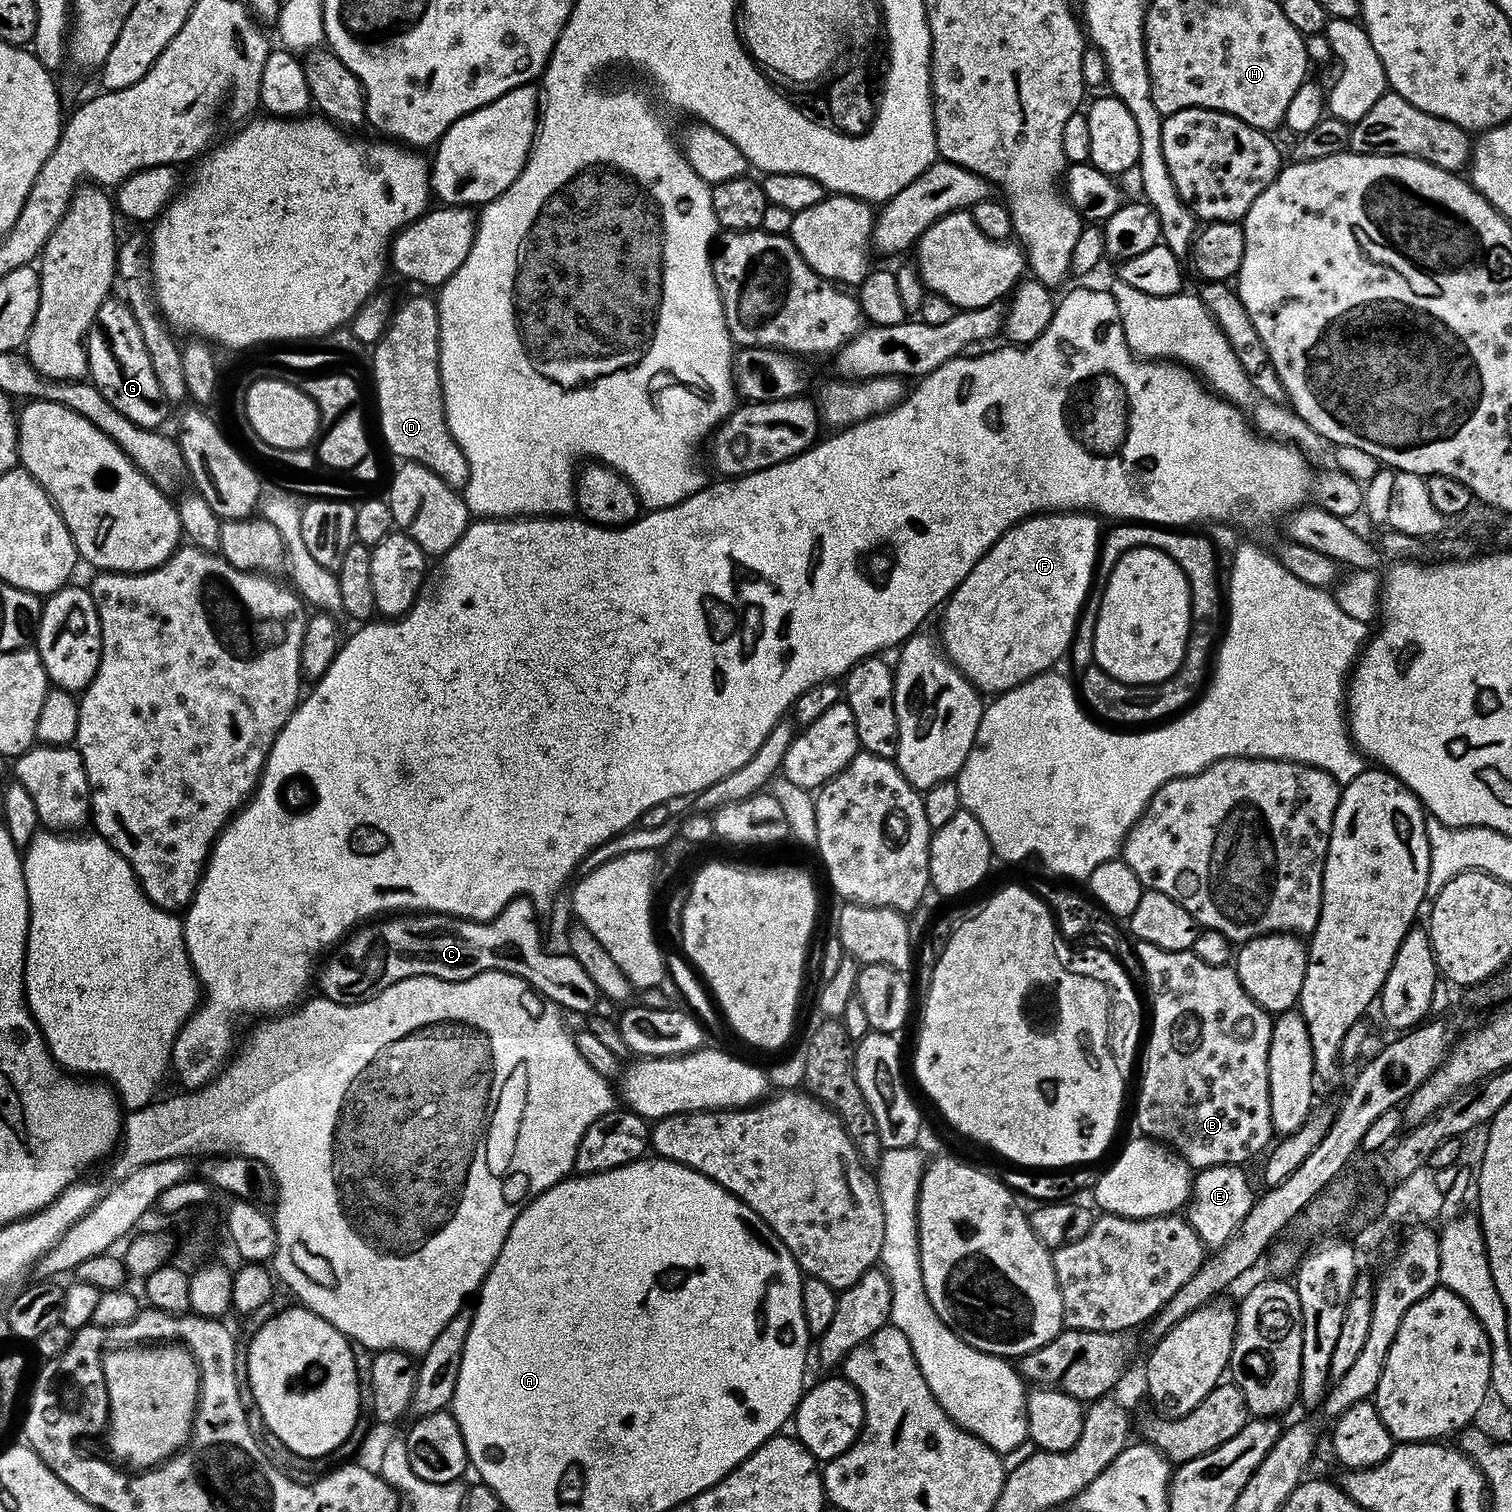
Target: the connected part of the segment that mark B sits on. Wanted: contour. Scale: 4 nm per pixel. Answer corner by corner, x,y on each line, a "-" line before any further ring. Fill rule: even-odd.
1136,940
1134,946
1136,947
1136,956
1138,959
1140,959
1141,966
1144,967
1144,976
1146,979
1148,979
1148,996
1150,999
1152,999
1152,1033
1150,1033
1149,1036
1147,1033
1146,1047
1142,1052
1142,1064
1144,1060
1144,1073
1142,1073
1140,1076
1140,1097
1138,1097
1136,1100
1137,1126
1140,1127
1142,1131
1144,1131
1141,1133
1143,1133
1145,1137
1151,1138
1167,1146
1169,1149
1171,1149
1171,1151
1175,1152
1177,1156
1181,1156
1181,1158
1187,1162
1188,1167
1193,1170
1209,1168
1210,1166
1222,1166
1223,1164
1238,1164
1241,1166
1247,1165
1247,1160
1254,1159
1260,1151
1263,1153
1265,1149
1267,1149
1269,1145
1273,1143
1274,1140
1272,1123
1270,1122
1270,1078
1268,1077
1268,1071
1266,1070
1266,1058
1270,1054
1270,1034
1272,1033
1273,1017
1269,1015
1269,1013
1263,1012
1263,1010
1257,1006
1254,1001
1252,1001
1250,994
1246,994
1246,990
1242,990
1242,982
1238,982
1235,967
1210,966
1210,962
1202,962
1202,958
1198,958
1195,952
1191,950
1186,952
1167,952
1166,950
1162,950
1162,946
1150,946
1150,942
1142,942
1141,940

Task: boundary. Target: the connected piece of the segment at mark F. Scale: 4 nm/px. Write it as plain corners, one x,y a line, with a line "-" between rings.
1084,510
1029,516
1027,520
1020,521
1006,534
1002,534
1002,538
998,538
998,542
993,548
979,560
974,566
974,570
970,570
970,574
966,574
964,581
948,597
942,608
944,617
940,620
939,643
942,645
944,655
952,661
952,665
981,693
999,694
1008,692
1014,686
1039,676
1041,672
1055,669
1057,667
1056,663
1063,656
1065,659
1066,653
1072,646
1072,635
1076,632
1076,622
1080,618
1080,610
1084,607
1084,600
1088,596
1089,588
1092,587
1092,573
1096,570
1096,558
1102,539
1102,527
1100,528
1099,523
1101,524
1101,521
1095,515

